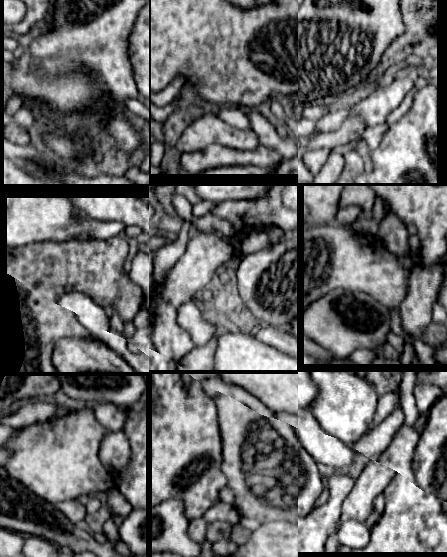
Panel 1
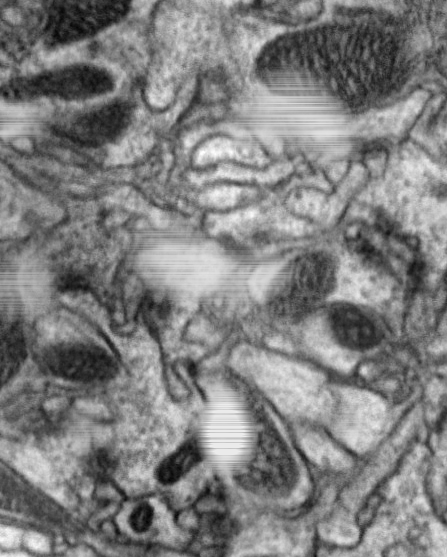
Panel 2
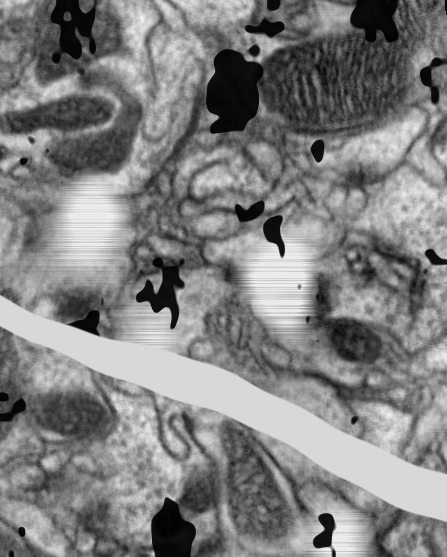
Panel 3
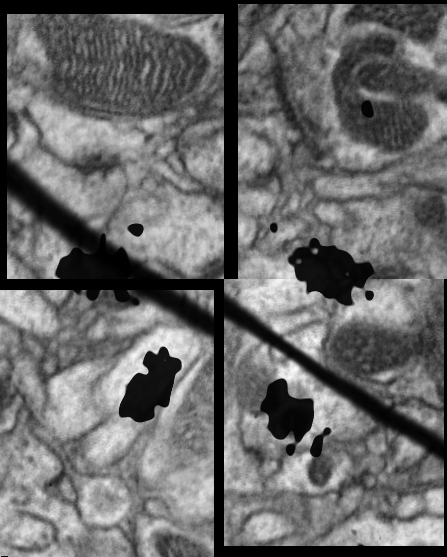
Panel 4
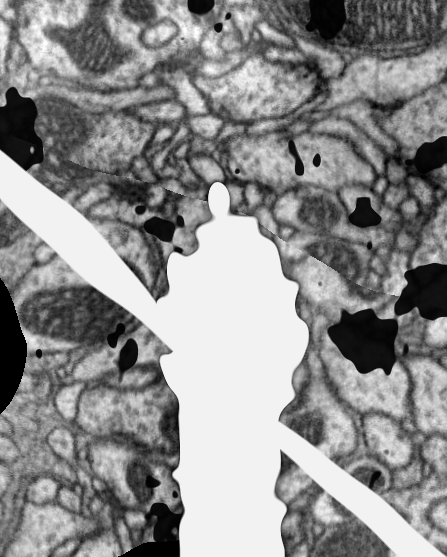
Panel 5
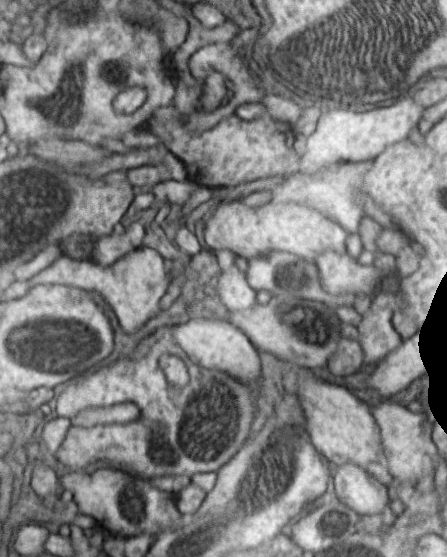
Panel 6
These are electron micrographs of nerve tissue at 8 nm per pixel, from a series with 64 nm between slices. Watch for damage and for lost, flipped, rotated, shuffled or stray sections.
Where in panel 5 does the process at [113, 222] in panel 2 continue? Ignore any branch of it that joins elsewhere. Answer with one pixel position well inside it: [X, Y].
[165, 133]

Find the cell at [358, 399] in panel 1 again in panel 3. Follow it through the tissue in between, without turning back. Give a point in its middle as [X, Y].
[387, 430]

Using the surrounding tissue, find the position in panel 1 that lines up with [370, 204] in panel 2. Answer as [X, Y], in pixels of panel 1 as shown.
[366, 190]

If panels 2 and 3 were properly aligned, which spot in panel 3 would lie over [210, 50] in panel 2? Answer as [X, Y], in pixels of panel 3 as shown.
[207, 70]

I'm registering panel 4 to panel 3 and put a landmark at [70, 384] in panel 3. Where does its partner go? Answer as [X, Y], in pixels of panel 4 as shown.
[365, 322]

